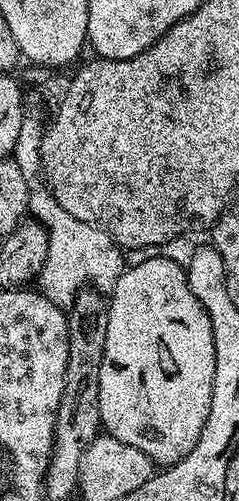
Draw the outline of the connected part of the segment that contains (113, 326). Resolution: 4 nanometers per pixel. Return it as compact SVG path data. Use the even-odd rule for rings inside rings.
M159 256L127 267L110 292L106 352L98 376L100 424L108 435L146 452L157 467L173 466L192 451L202 436L202 428L206 428L215 367L210 316L198 304L194 292L190 292L185 267Z

